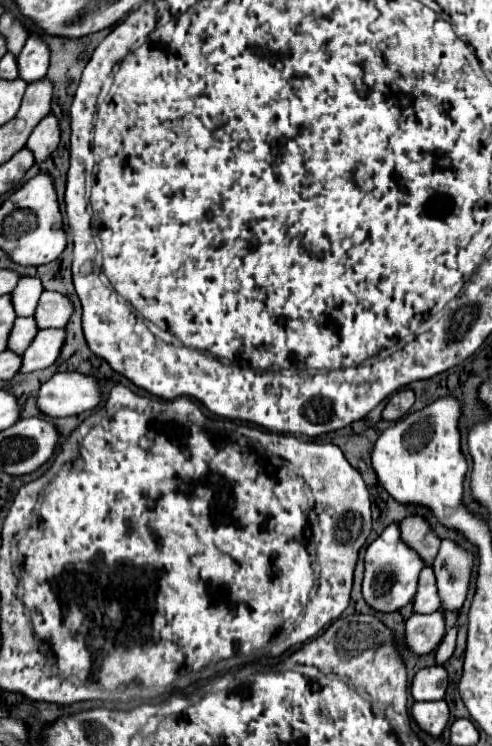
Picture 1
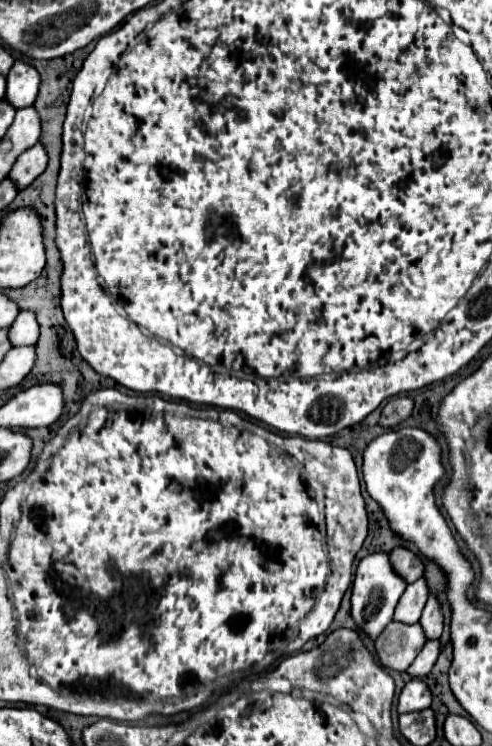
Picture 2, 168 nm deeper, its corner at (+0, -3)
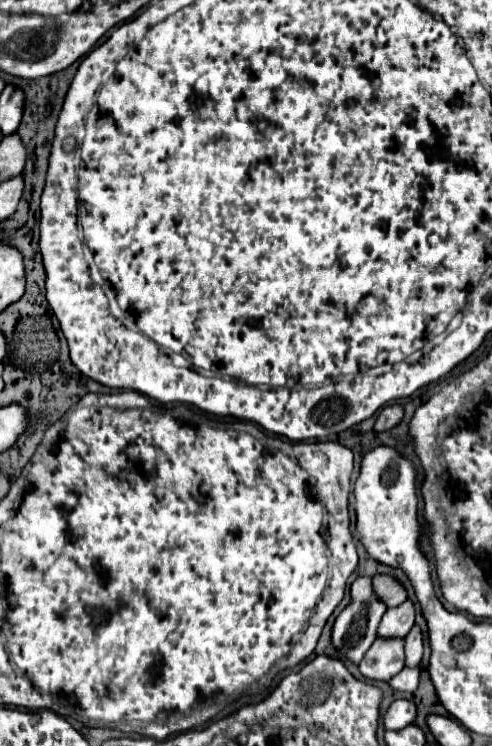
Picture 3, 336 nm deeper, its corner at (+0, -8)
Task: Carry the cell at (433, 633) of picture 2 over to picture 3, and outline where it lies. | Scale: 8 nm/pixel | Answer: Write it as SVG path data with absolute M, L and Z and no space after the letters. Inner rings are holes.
M411 628L411 632L405 636L405 668L419 666L423 656L423 636L419 628Z

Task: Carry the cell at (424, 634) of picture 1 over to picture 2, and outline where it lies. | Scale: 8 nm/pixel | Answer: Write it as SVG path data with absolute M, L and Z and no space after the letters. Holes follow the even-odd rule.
M393 621L377 637L375 649L383 667L395 671L407 671L417 653L425 647L425 643L427 643L425 631L419 623L405 625Z

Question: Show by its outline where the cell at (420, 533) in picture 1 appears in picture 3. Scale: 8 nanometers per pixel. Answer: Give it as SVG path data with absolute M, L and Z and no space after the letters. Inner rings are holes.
M385 574L373 576L373 594L379 596L379 600L387 604L387 608L395 608L407 600L405 588Z

